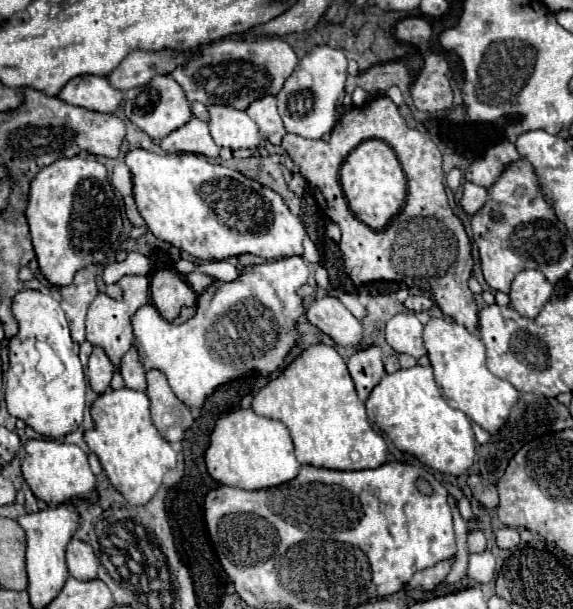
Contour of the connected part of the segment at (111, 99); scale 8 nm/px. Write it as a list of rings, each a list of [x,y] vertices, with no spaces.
[[[78,76],[72,78],[58,94],[58,98],[72,106],[82,106],[96,112],[114,112],[122,102],[122,92],[112,90],[106,78]]]

